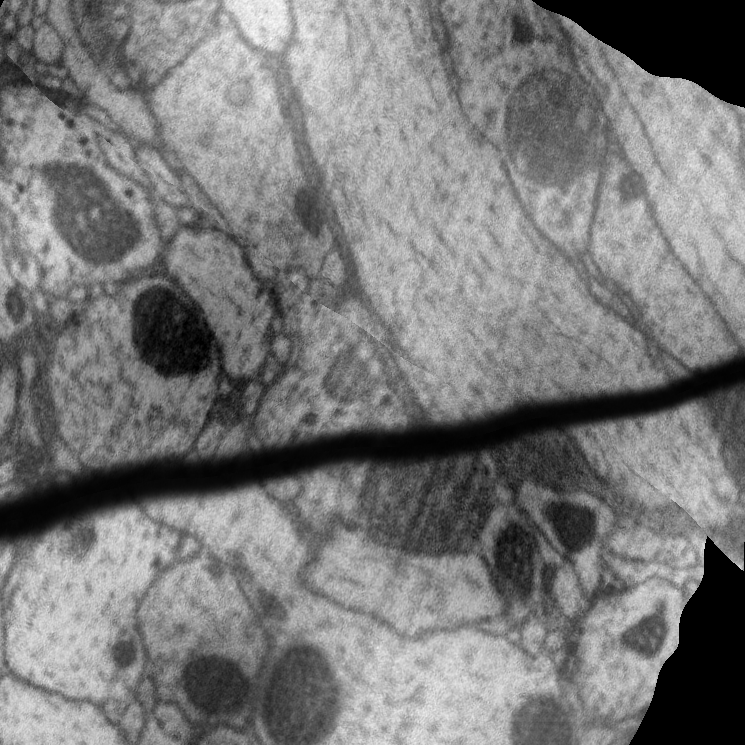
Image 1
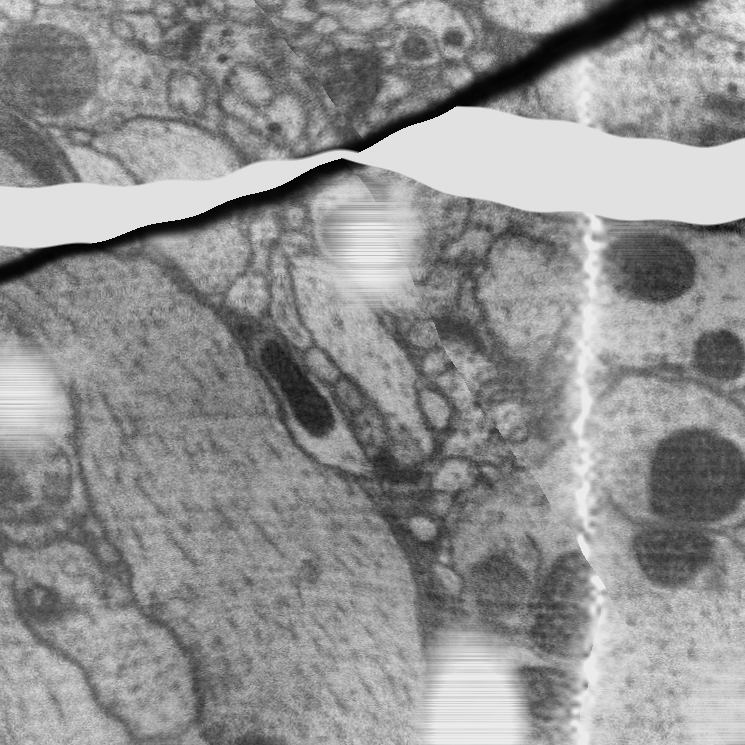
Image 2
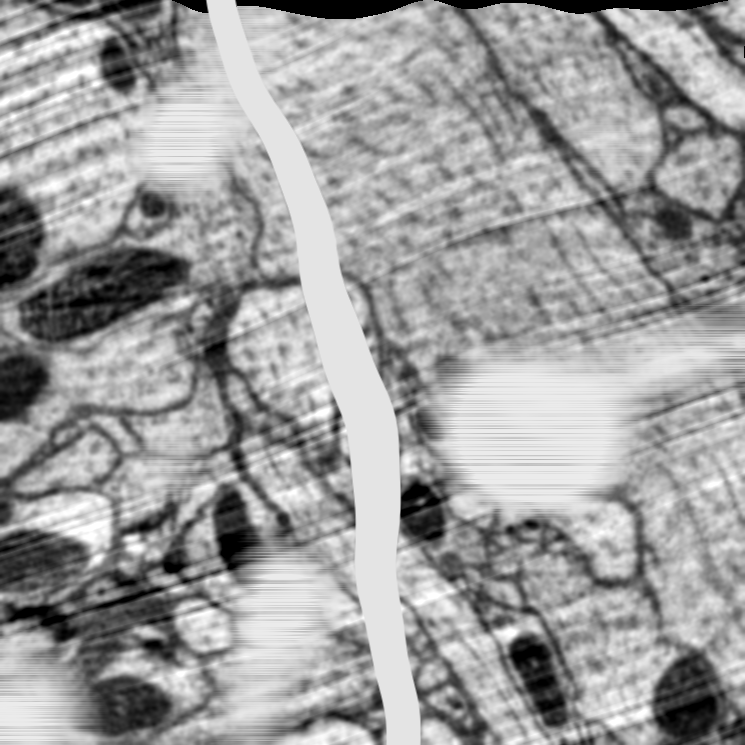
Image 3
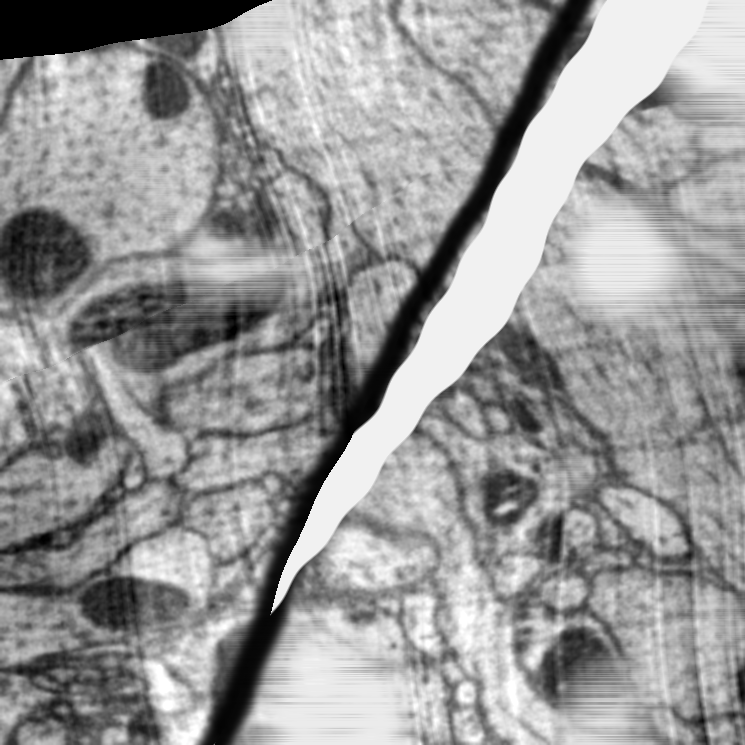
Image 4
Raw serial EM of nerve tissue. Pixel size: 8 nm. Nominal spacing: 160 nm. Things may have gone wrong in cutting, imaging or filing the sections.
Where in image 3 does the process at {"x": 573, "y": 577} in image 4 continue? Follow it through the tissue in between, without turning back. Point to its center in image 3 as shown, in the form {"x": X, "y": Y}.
{"x": 501, "y": 590}

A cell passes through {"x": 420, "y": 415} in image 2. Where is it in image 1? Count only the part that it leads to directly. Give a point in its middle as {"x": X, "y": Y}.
{"x": 208, "y": 262}

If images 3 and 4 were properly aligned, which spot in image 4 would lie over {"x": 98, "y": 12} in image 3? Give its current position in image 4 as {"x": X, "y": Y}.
{"x": 145, "y": 55}

